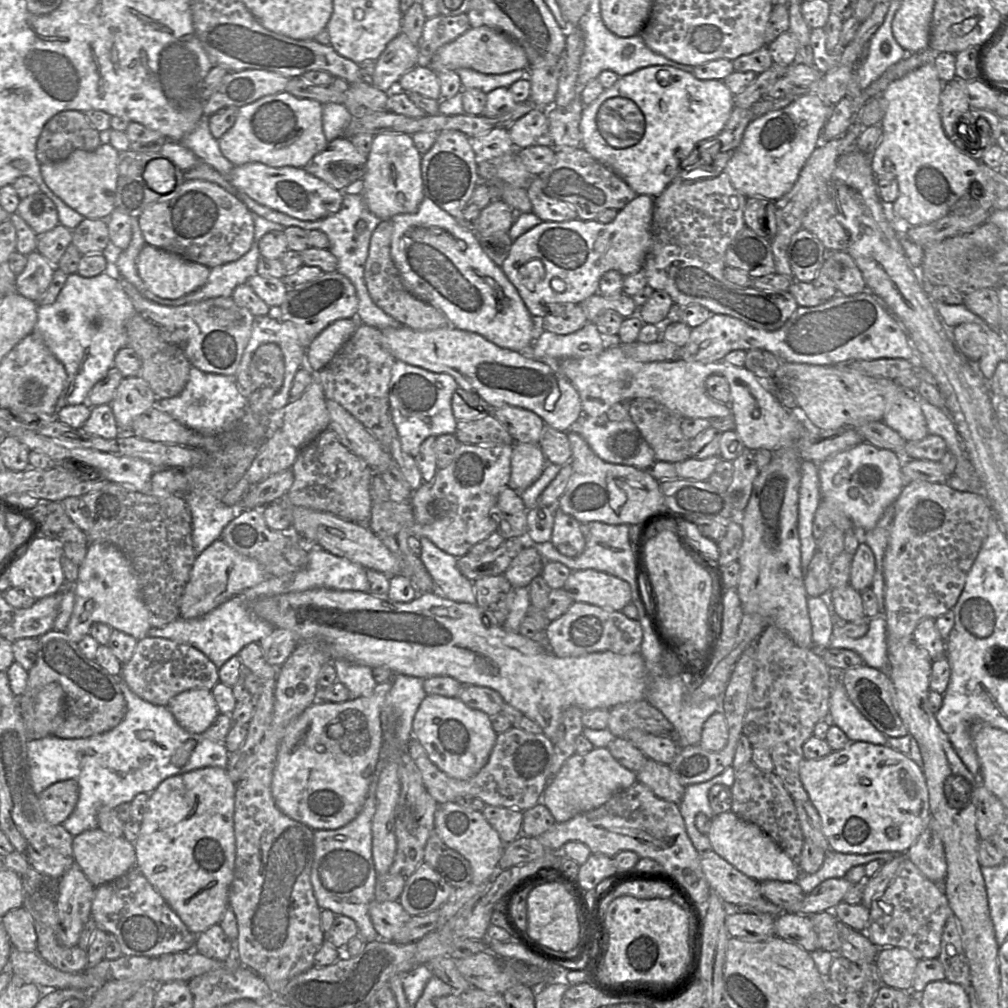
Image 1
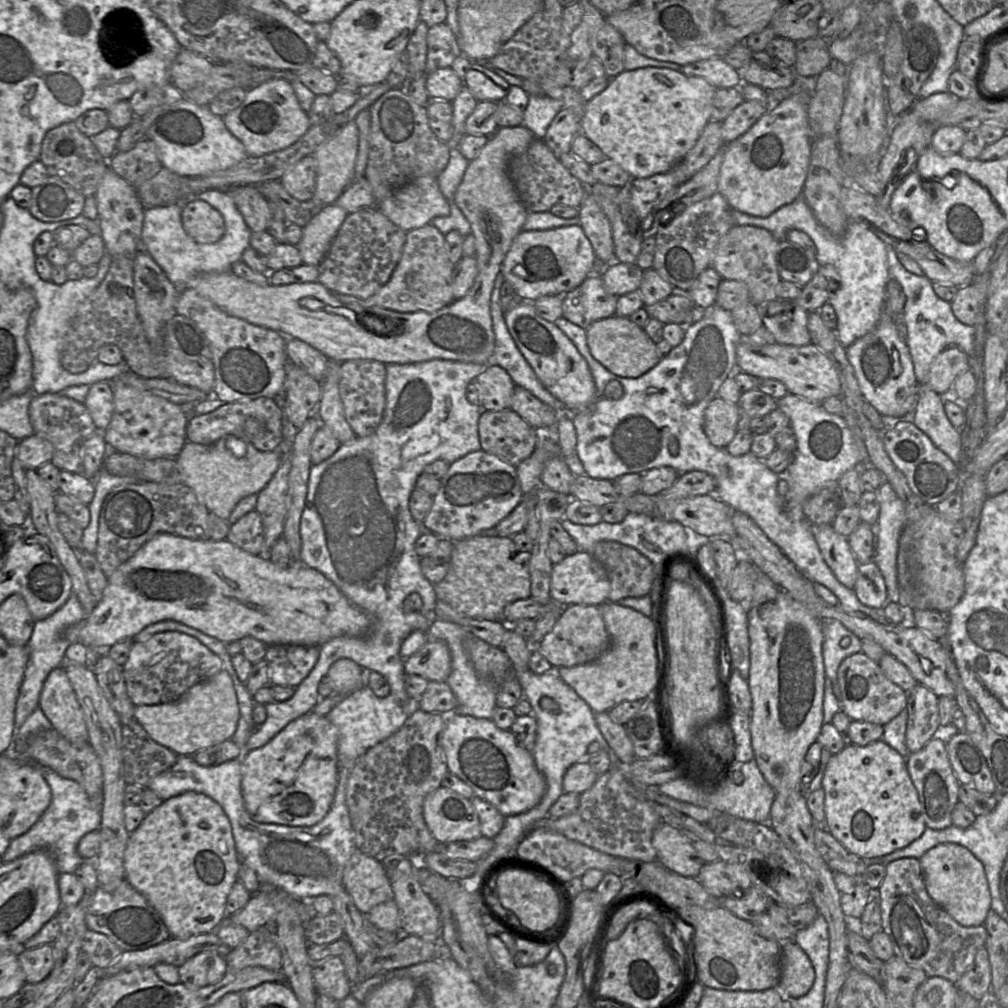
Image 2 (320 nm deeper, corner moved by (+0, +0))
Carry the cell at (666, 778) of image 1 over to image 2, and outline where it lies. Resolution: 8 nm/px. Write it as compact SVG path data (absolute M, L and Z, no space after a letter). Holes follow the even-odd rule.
M608 712L597 713L594 717L600 732L614 751L619 762L623 766L631 764L636 757L633 744L624 725L613 722Z

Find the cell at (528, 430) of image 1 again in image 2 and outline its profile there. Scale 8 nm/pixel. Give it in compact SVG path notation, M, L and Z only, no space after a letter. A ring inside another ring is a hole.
M491 362L475 378L475 382L480 388L480 407L483 410L510 409L516 385L506 370Z

